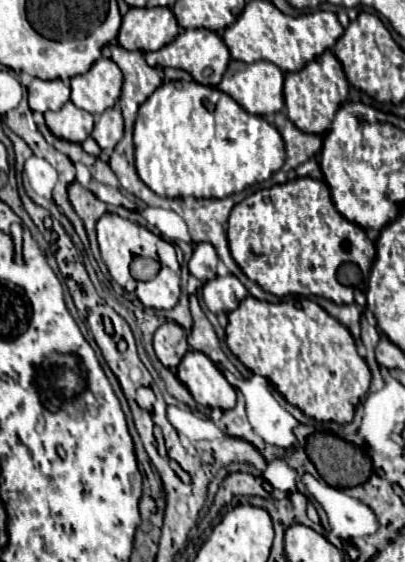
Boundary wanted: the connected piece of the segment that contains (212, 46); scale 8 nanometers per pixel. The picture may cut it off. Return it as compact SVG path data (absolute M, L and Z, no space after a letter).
M198 28L198 30L182 30L172 44L166 44L164 48L160 48L156 52L146 52L144 60L150 66L162 66L162 68L172 66L172 68L186 70L194 78L194 82L214 88L220 84L222 74L228 68L230 50L226 48L226 44L222 42L222 38L216 32L206 30L206 28Z

